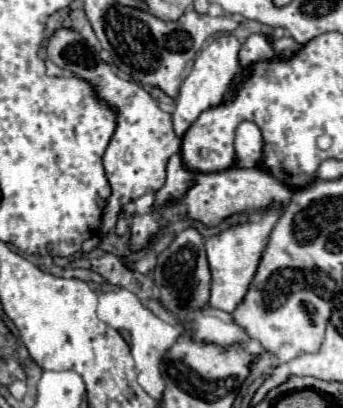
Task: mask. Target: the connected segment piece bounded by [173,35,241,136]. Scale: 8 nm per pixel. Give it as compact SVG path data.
M221 36L212 42L203 52L199 52L191 74L183 80L179 98L177 98L177 110L173 114L173 124L177 136L181 136L189 126L199 118L201 112L219 106L223 102L223 96L229 90L229 84L239 74L239 50L241 43L237 39L228 39L228 36Z

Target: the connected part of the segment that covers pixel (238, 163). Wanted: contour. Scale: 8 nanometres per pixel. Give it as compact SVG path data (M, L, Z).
M241 122L235 134L235 168L259 168L263 146L261 130L253 122Z

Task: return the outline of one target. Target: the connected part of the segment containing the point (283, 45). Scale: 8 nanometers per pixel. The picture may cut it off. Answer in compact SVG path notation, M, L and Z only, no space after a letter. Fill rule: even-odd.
M283 36L283 38L271 38L271 46L275 50L277 58L289 58L291 54L301 50L301 44L297 44L293 38Z

